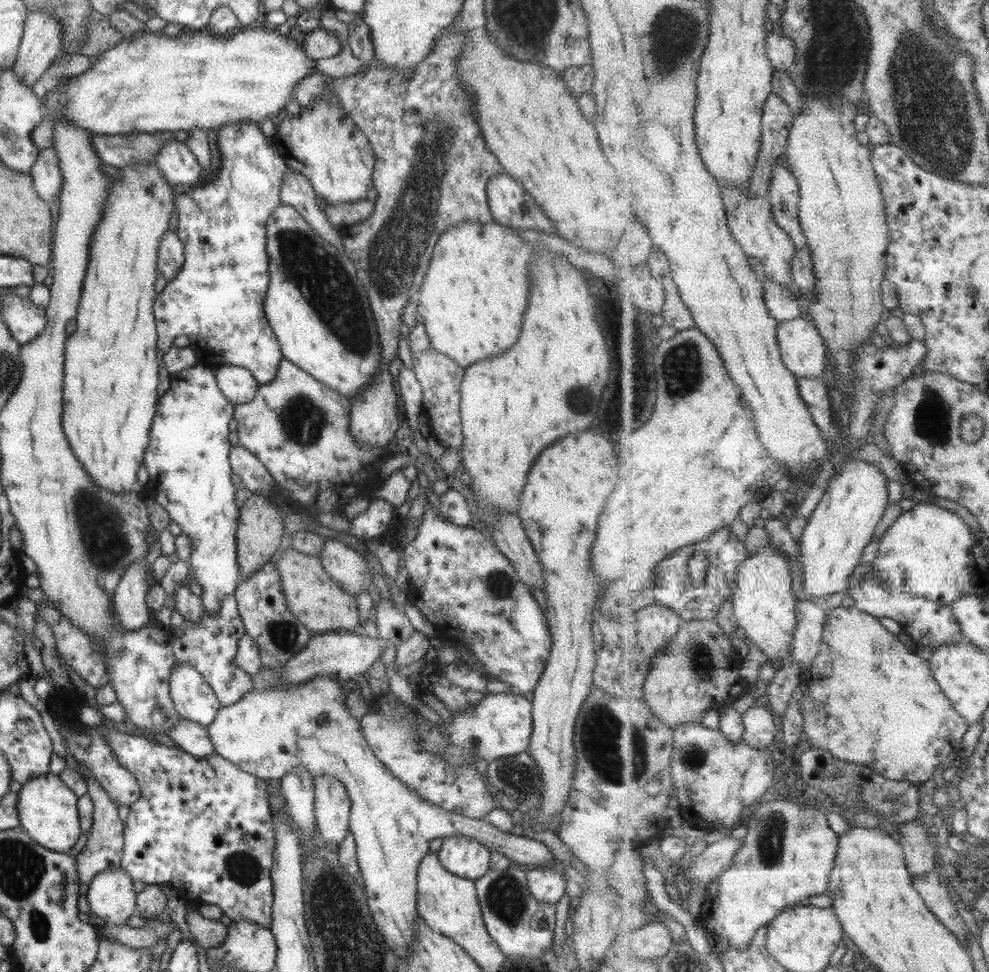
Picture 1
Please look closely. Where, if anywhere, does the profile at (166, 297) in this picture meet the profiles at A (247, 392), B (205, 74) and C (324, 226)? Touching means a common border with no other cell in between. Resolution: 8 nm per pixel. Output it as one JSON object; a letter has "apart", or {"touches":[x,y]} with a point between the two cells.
{"A":{"touches":[242,368]},"B":{"touches":[237,121]},"C":{"touches":[280,186]}}

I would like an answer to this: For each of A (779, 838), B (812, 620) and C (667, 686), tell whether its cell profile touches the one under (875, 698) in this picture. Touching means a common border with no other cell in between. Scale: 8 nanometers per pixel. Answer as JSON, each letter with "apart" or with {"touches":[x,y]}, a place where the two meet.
{"A":"apart","B":{"touches":[818,651]},"C":"apart"}

